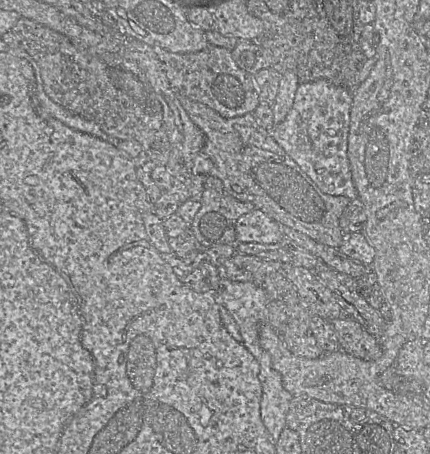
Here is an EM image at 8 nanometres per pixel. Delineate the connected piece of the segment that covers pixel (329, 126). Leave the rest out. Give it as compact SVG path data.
M300 80L290 108L281 120L273 116L270 131L273 139L290 160L324 193L329 196L356 198L351 180L348 157L349 87L337 86L321 80Z

